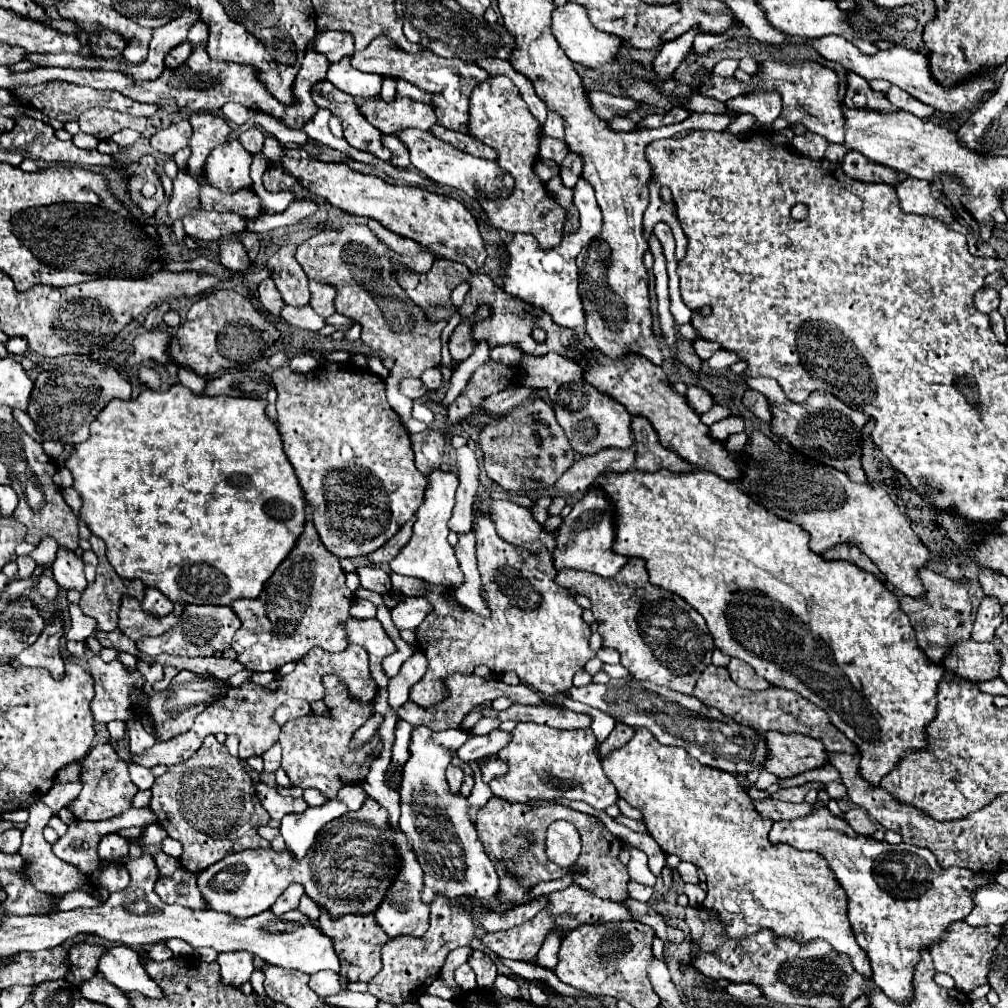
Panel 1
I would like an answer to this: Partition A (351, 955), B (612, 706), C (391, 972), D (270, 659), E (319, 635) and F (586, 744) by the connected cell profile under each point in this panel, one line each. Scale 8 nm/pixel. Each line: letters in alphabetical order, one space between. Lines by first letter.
A
B
C
D E
F

